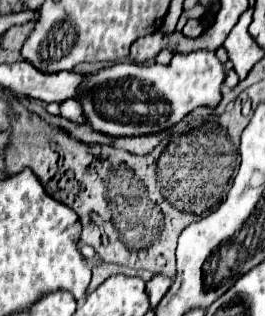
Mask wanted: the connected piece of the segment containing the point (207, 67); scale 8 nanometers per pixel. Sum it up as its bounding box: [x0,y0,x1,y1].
[78,52,224,136]

